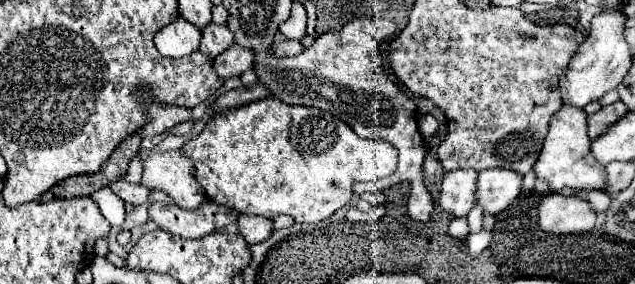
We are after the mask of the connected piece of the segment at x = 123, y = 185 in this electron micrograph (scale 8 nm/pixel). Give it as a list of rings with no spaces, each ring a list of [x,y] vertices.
[[[119,179],[119,181],[111,183],[109,187],[111,187],[111,191],[113,191],[115,195],[119,195],[125,203],[131,203],[131,205],[145,203],[145,201],[147,201],[147,195],[149,195],[149,189],[147,189],[147,187],[127,183],[125,179]]]

